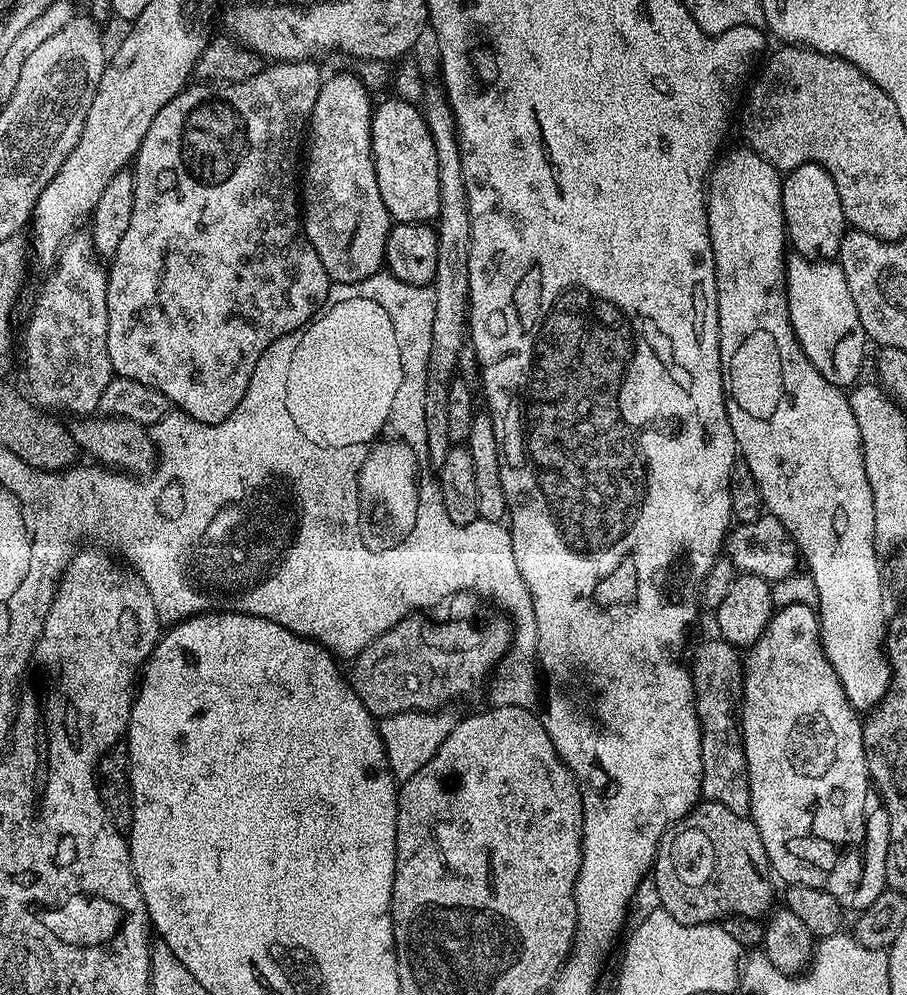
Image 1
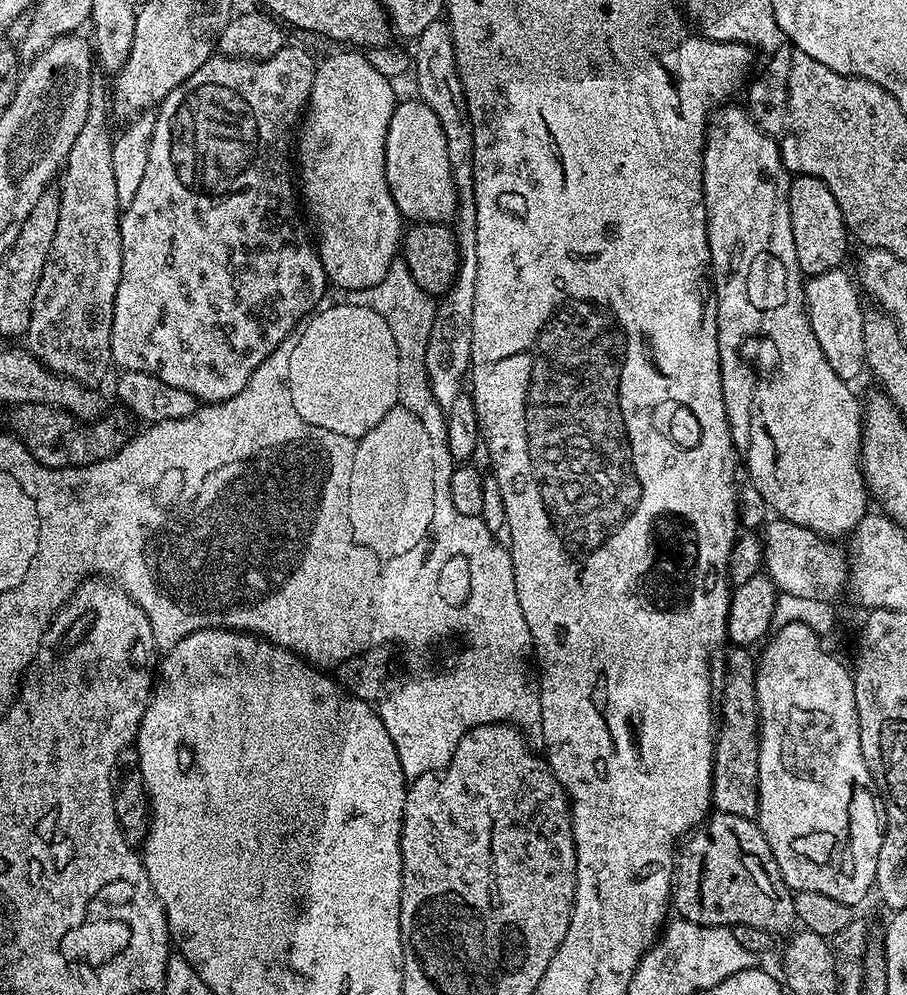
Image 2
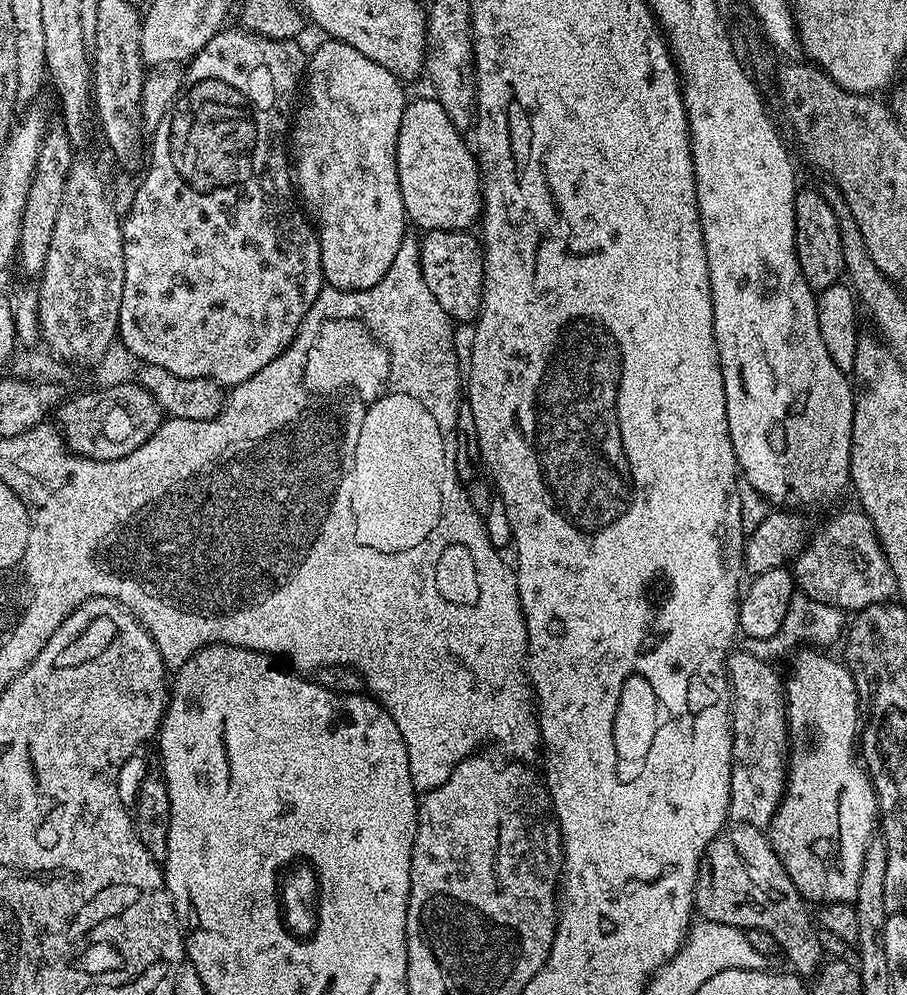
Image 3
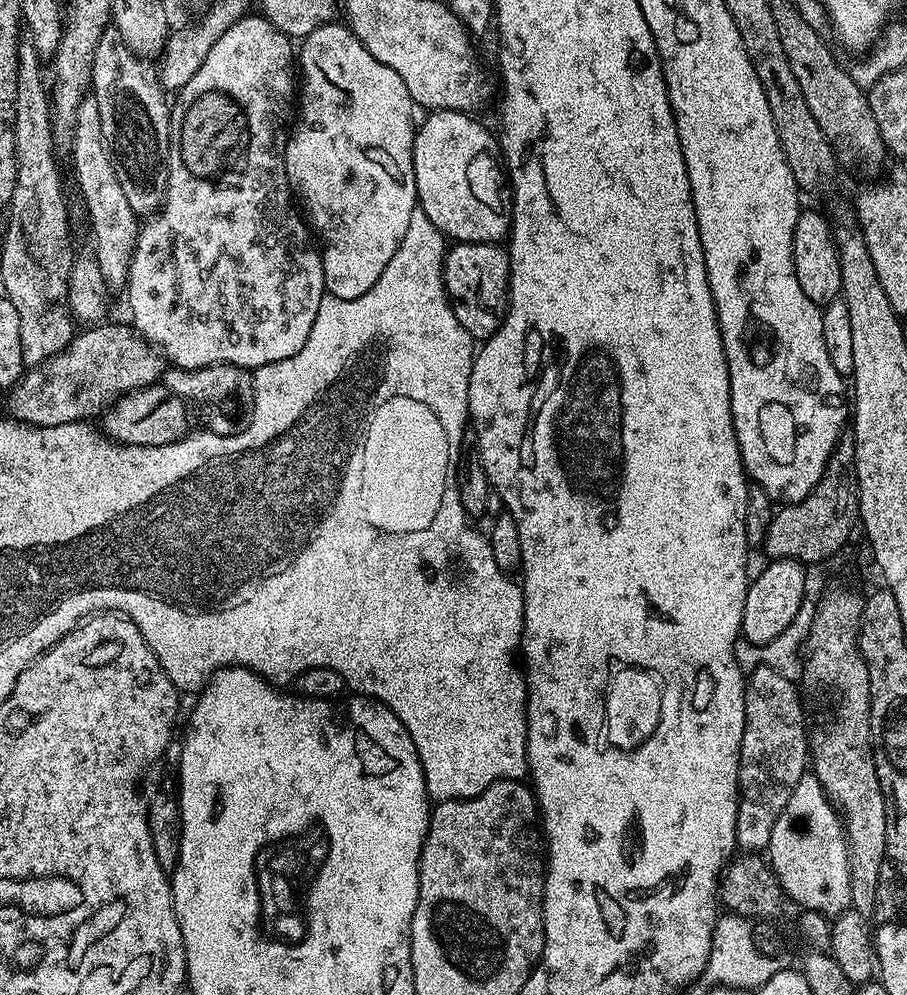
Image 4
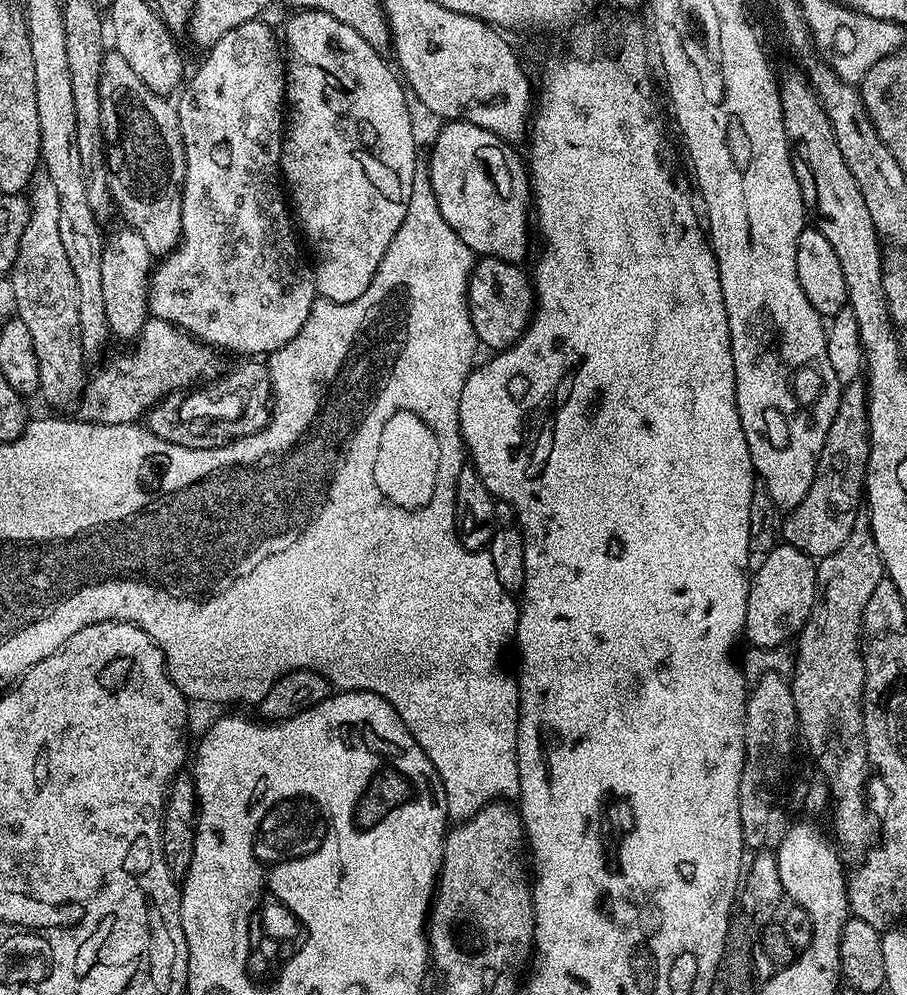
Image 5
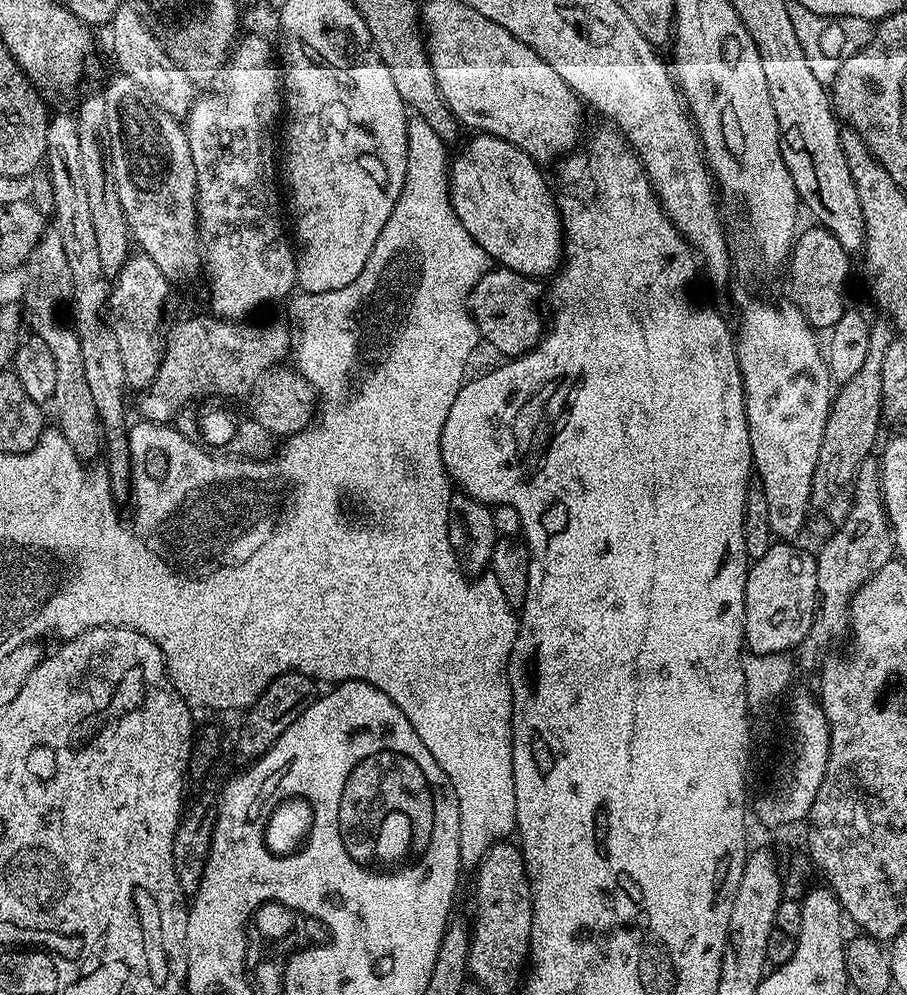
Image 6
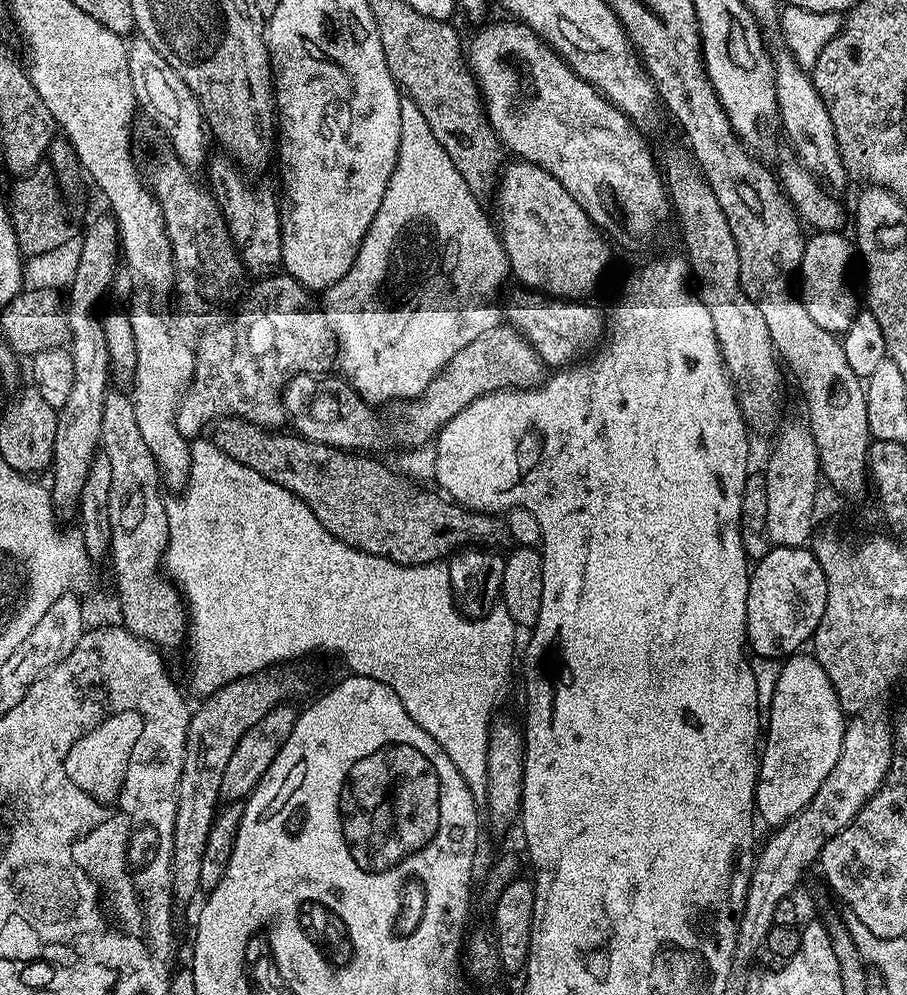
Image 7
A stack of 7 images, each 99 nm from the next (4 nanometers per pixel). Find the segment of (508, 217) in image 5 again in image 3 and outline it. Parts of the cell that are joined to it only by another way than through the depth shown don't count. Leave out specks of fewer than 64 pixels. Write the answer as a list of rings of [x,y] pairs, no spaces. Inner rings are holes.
[[[435,98],[416,100],[405,103],[402,122],[398,130],[396,143],[396,165],[398,166],[398,180],[402,190],[404,214],[418,227],[424,228],[425,233],[434,230],[454,230],[463,232],[471,229],[472,223],[479,221],[484,206],[484,194],[480,178],[480,165],[475,151],[463,140],[461,129],[456,128],[454,122],[446,114],[446,110]]]

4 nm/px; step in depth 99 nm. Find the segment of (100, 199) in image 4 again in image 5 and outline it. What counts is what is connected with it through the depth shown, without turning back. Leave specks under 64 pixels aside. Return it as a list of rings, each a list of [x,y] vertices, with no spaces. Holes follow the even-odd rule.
[[[120,226],[112,237],[103,241],[100,249],[102,264],[102,299],[106,306],[106,322],[111,335],[120,340],[135,341],[150,318],[148,310],[148,286],[154,257],[134,229]]]

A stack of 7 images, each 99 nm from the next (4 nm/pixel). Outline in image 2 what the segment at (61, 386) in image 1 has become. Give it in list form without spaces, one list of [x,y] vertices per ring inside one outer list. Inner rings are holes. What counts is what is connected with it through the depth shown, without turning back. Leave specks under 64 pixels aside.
[[[93,77],[91,84],[90,107],[87,110],[86,123],[82,126],[81,133],[74,140],[74,145],[70,148],[70,154],[65,160],[62,175],[58,182],[59,216],[57,234],[54,234],[54,246],[50,246],[50,258],[46,258],[46,266],[42,270],[42,278],[38,278],[38,290],[34,290],[34,302],[32,303],[32,313],[30,314],[30,326],[26,333],[27,351],[39,358],[51,372],[56,372],[59,376],[74,378],[79,384],[89,386],[99,385],[99,380],[107,374],[108,368],[112,364],[112,323],[114,322],[114,298],[118,294],[118,282],[122,278],[122,242],[120,241],[120,205],[117,202],[114,183],[114,168],[111,165],[112,155],[112,133],[108,130],[108,116],[110,117],[110,102],[106,98],[106,88],[100,77]]]

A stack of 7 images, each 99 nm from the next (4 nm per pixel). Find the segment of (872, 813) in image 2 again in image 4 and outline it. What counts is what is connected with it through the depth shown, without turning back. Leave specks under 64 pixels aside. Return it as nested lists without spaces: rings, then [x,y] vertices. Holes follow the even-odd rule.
[[[805,774],[798,786],[794,786],[786,810],[782,810],[778,822],[774,822],[774,834],[770,834],[766,856],[791,903],[793,900],[801,904],[801,909],[821,912],[829,918],[838,917],[852,908],[844,821],[829,802],[816,775]]]

